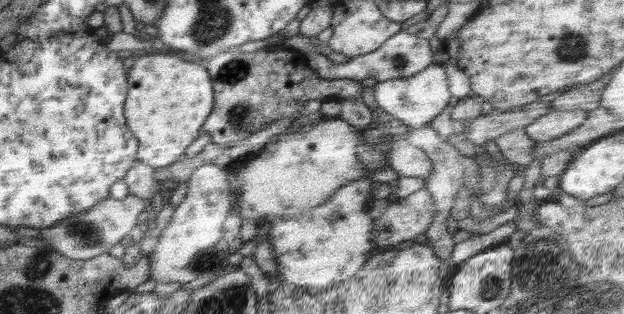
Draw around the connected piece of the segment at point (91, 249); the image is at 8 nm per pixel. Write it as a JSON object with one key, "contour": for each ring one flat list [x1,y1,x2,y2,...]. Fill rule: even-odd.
{"contour":[[130,194,121,200,110,196,86,211,70,215,68,220,40,229,40,238,70,260,92,260,92,257,100,256,100,253,108,253,114,244,130,235,132,228,138,226,138,216,142,214,146,202,147,200]]}

